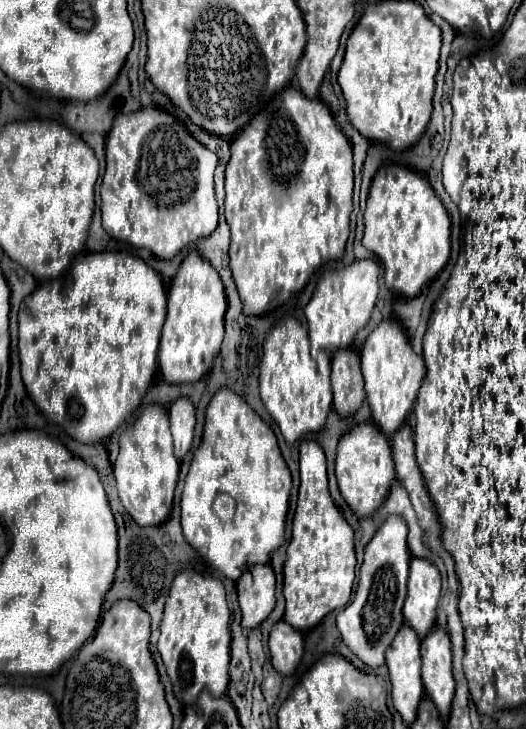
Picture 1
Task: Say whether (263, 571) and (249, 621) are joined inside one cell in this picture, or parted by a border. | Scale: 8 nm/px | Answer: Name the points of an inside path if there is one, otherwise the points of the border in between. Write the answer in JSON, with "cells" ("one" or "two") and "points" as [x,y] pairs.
{"cells":"one","points":[[260,586],[259,610]]}

